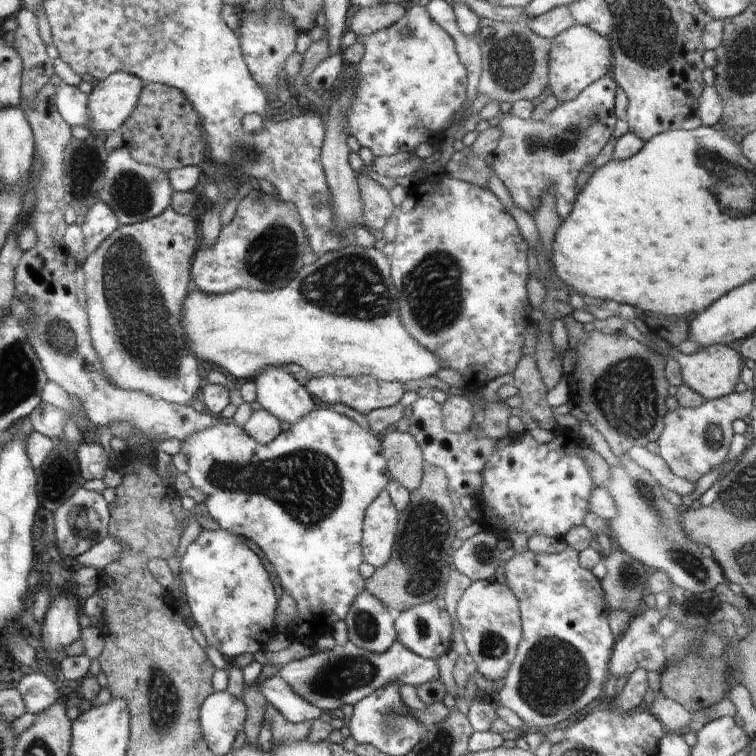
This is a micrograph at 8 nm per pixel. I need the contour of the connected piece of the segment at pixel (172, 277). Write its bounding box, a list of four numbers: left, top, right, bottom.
[83,208,202,405]

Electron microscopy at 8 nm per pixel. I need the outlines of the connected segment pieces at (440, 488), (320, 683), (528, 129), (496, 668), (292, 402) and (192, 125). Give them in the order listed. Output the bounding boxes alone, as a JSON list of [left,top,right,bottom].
[[367,465,458,614],[278,640,440,712],[488,74,616,220],[456,580,522,686],[252,367,316,426],[120,83,207,173]]

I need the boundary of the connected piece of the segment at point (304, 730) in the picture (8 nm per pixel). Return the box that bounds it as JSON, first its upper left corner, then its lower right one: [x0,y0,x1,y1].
[263,703,313,746]

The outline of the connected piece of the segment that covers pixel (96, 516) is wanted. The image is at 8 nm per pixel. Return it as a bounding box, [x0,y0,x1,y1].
[56,488,111,559]

